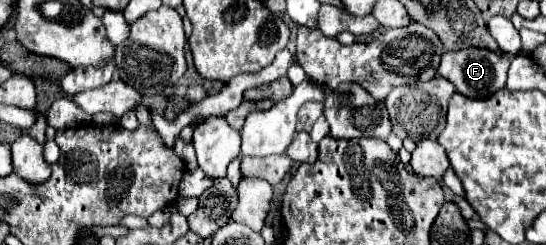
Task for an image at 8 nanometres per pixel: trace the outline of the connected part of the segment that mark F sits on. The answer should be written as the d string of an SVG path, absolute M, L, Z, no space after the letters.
M464 47L462 51L442 53L438 75L446 77L456 87L458 93L466 97L482 99L496 93L498 89L504 89L508 67L510 67L510 55L506 55L504 51L494 53L494 51L486 51L484 47Z

